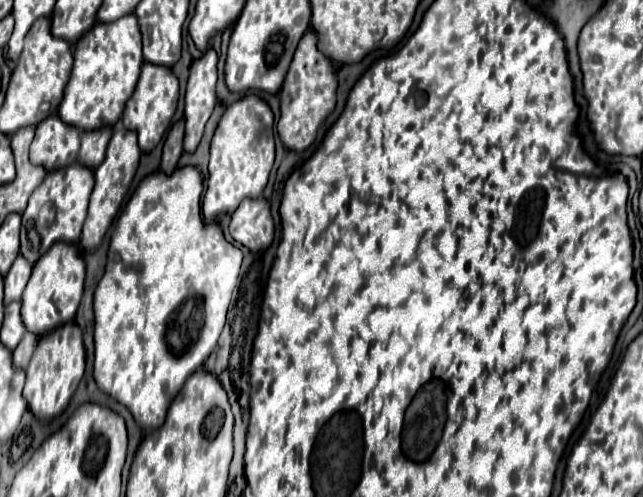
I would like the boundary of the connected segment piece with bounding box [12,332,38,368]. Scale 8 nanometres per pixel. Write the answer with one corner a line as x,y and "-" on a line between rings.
24,334
24,338
20,340
20,344
16,346
16,350
12,352
12,360
14,360
14,366
18,368
26,368
30,358
32,358
32,352
34,352
34,346
36,346
38,338
36,334

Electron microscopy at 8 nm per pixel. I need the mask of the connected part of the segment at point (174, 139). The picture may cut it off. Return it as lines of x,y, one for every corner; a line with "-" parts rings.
178,120
170,128
162,146
162,164
160,164
162,172
172,174
172,170
176,168
176,162
182,154
182,138
184,138
184,120

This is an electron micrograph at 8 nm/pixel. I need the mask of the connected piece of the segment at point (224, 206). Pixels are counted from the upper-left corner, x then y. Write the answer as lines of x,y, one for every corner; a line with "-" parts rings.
246,94
238,102
226,106
210,144
210,178
204,194
202,212
206,220
218,214
232,214
244,198
258,198
268,182
274,164
274,114
270,106
256,94

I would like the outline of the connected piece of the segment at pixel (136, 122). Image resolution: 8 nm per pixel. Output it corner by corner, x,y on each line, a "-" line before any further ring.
144,62
136,90
132,98
126,102
122,114
122,124
138,132
138,144
144,152
150,152
162,140
164,132
170,128
176,102
178,102
178,78
172,74
172,70
168,66
152,66
150,62

